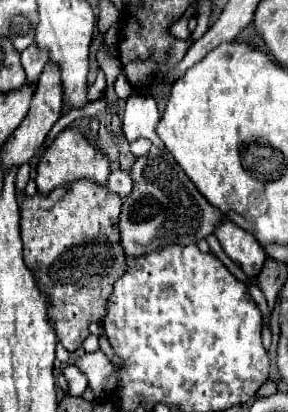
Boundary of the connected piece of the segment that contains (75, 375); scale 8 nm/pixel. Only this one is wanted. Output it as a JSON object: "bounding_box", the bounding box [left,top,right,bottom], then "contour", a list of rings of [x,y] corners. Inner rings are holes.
{"bounding_box":[62,364,88,396],"contour":[[[68,364],[62,374],[68,382],[68,396],[82,396],[82,392],[88,388],[88,380],[84,380],[84,374],[72,364]]]}

